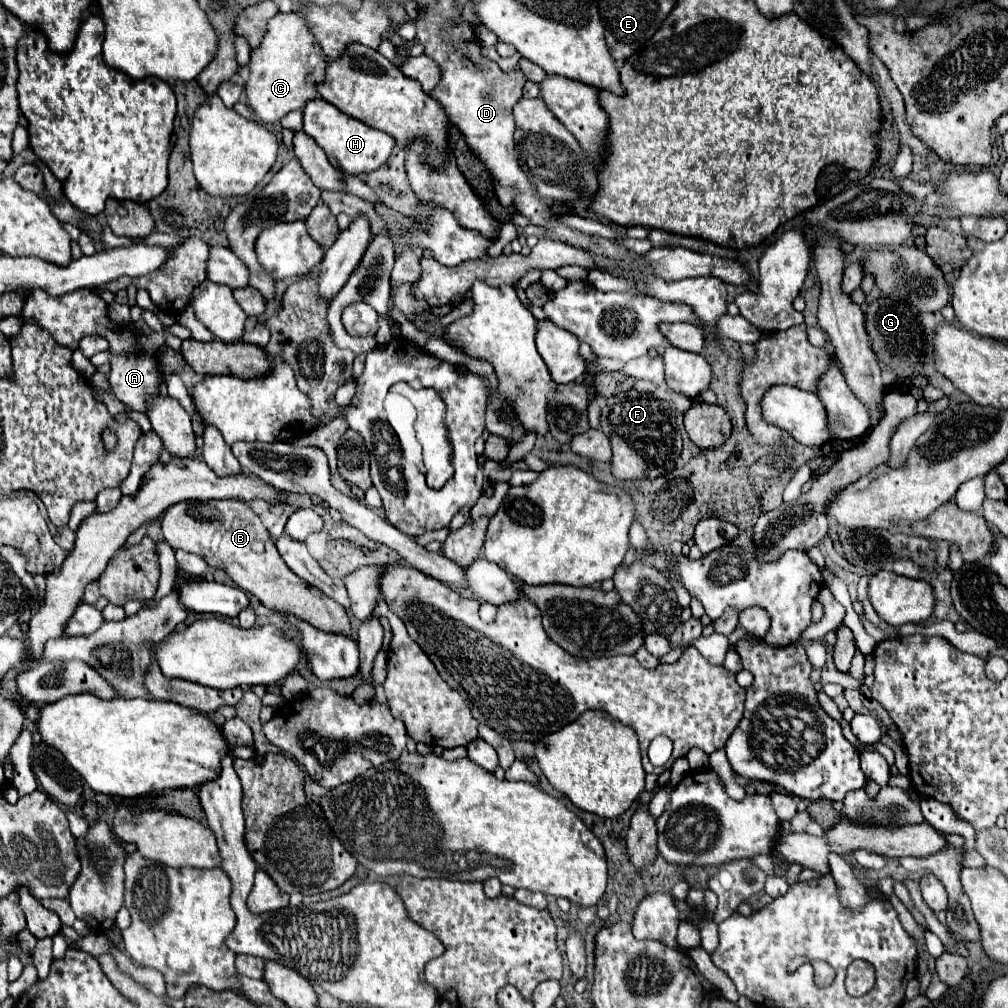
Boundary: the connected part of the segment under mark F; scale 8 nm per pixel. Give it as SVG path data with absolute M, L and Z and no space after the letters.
M636 389L616 393L606 399L600 423L612 441L612 475L616 479L654 479L674 469L682 451L682 437L668 401Z

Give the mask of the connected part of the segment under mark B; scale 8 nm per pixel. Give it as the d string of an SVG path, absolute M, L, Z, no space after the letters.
M234 499L180 501L164 511L162 531L164 539L174 549L204 557L210 567L224 571L240 589L258 597L264 607L280 613L294 613L324 631L352 635L346 611L330 597L320 595L316 587L308 587L304 579L284 567L284 561L280 559L280 553L276 551L268 529L262 525L260 517L248 507L248 503Z

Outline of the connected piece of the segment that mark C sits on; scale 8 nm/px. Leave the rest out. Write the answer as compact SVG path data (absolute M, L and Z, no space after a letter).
M296 11L278 13L268 21L268 33L250 53L250 77L246 81L246 97L256 119L262 123L280 123L294 109L304 109L304 105L316 97L316 83L324 79L326 57L320 45L310 35L306 23Z

